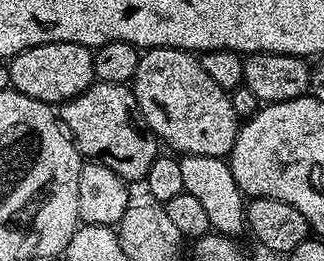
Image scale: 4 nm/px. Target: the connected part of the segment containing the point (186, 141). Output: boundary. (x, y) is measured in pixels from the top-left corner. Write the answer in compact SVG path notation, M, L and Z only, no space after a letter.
M154 46L141 54L139 68L131 89L137 97L137 107L145 123L153 129L170 151L184 156L215 156L225 158L237 139L239 119L232 108L230 91L219 88L207 72L203 72L200 57L187 50Z

